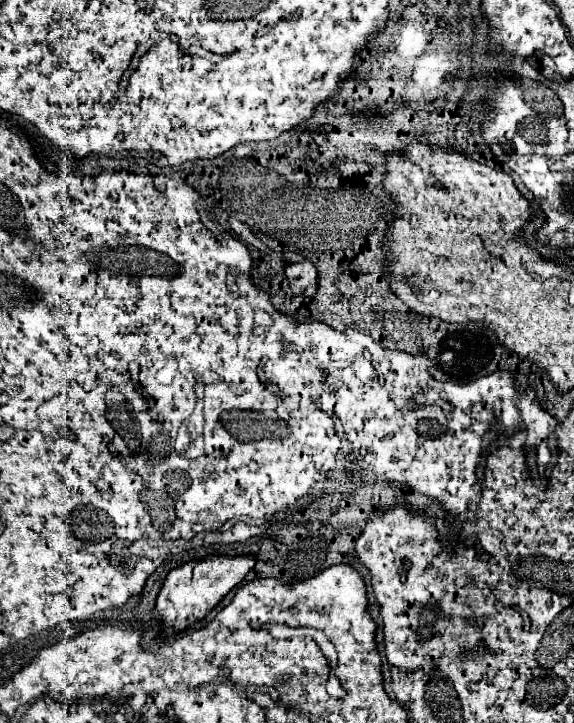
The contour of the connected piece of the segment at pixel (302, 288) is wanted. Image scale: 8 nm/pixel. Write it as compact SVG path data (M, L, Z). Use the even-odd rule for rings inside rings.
M289 264L285 274L287 274L287 280L289 280L289 288L295 296L311 298L315 294L317 272L315 272L313 264Z

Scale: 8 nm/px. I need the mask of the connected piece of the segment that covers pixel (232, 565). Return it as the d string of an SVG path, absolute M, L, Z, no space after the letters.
M213 556L207 560L191 560L171 570L163 582L157 598L157 614L163 618L163 634L179 634L197 620L205 618L235 586L243 582L247 572L255 566L255 556Z

